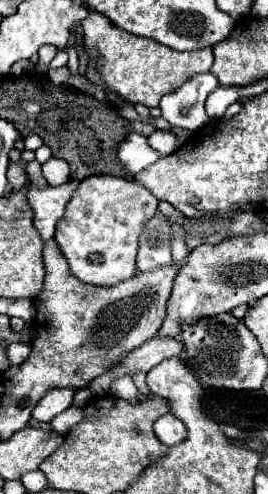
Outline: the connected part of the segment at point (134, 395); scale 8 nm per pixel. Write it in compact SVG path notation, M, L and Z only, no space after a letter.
M119 377L113 385L111 385L111 393L115 397L121 399L129 399L129 401L137 402L142 393L135 387L135 383L131 381L131 377Z

